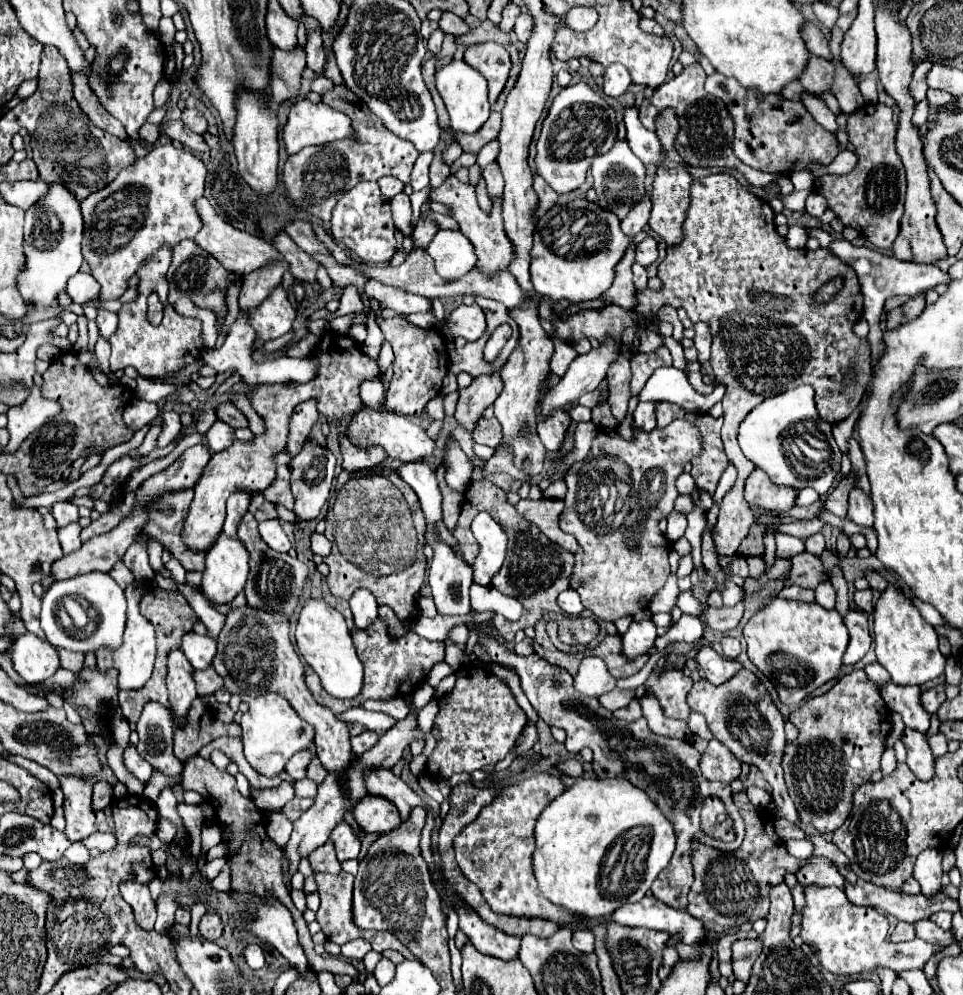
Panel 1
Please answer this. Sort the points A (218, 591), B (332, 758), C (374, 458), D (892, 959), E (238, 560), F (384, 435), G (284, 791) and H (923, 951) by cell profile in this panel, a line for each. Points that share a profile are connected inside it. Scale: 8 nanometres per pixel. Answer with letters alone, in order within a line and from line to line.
A E
B
C
D H
F
G

